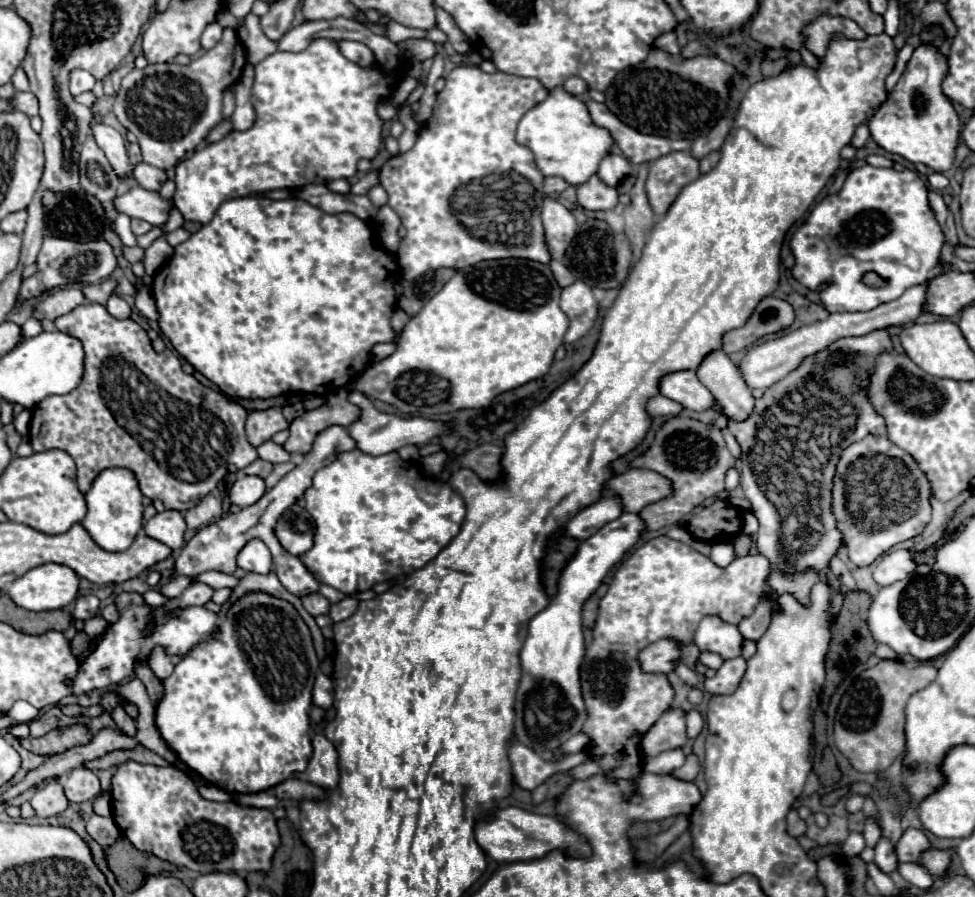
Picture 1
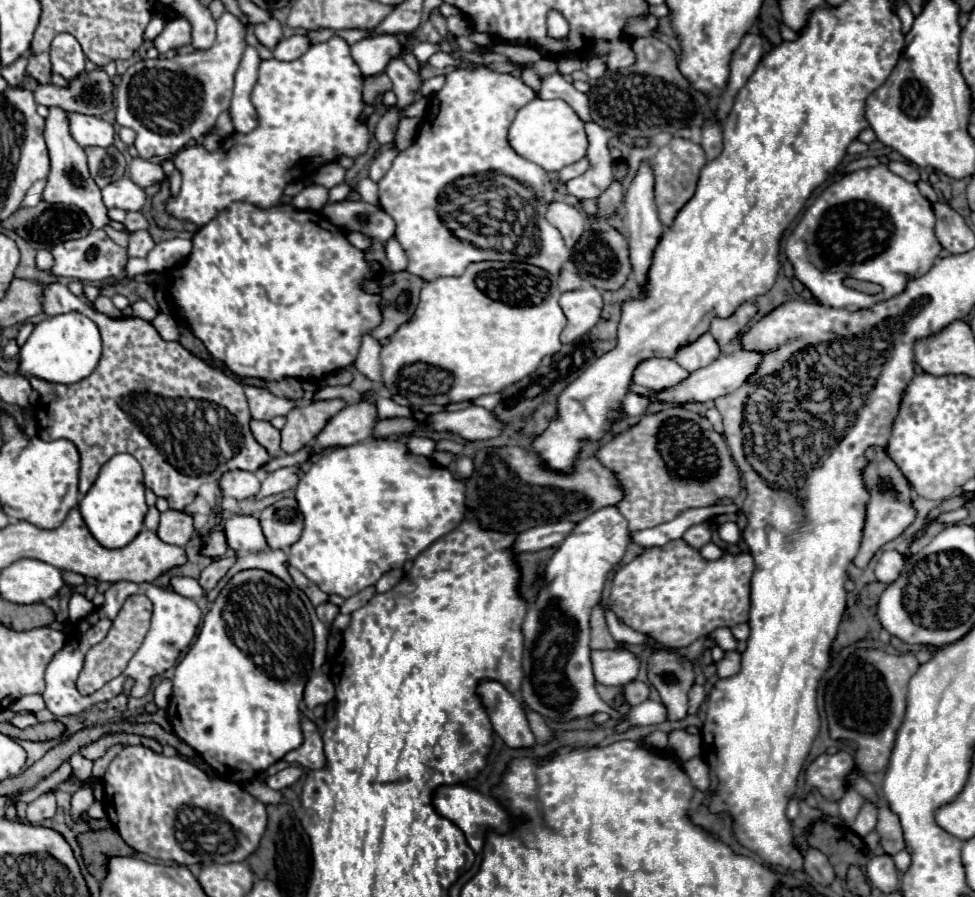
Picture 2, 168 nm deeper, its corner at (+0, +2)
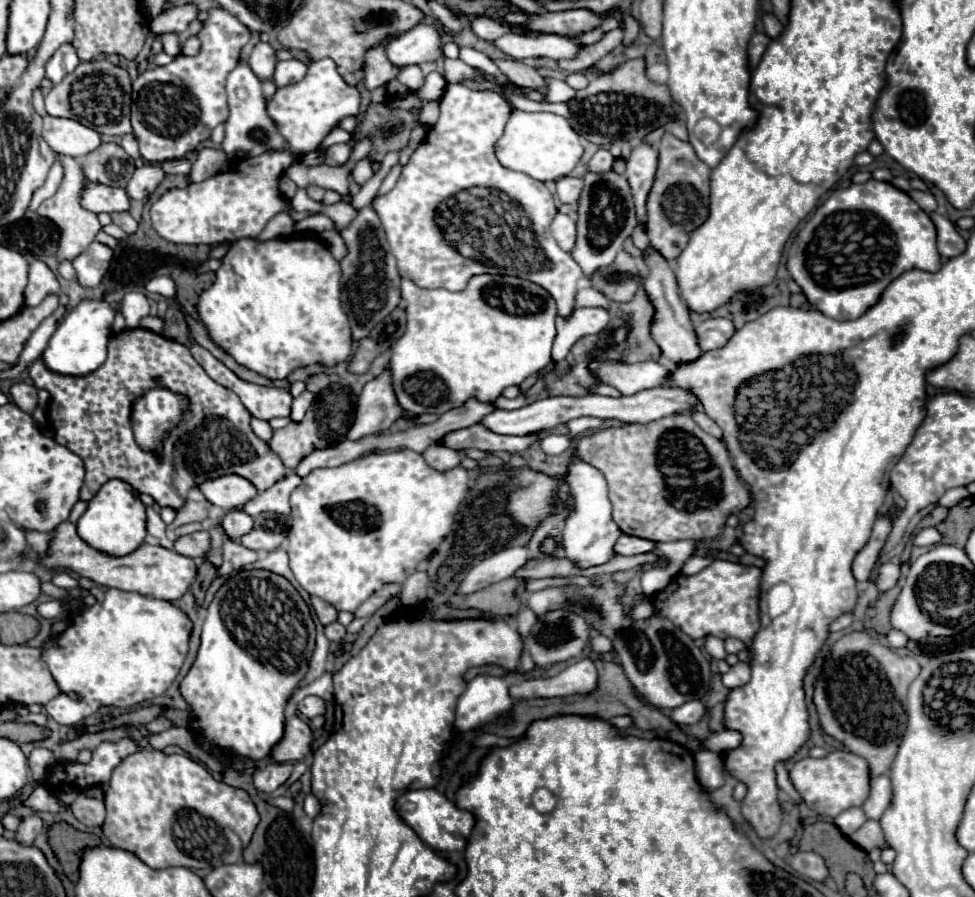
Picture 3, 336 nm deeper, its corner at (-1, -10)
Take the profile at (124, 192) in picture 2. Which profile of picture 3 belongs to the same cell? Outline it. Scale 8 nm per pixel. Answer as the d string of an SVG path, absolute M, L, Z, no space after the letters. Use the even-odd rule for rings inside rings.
M87 182L85 192L83 192L83 206L95 214L107 212L129 212L131 208L131 198L123 188L109 188L101 184Z

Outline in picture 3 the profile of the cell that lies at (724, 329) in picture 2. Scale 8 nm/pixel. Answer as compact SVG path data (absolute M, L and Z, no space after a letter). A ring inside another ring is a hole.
M707 318L697 324L695 330L703 350L717 350L723 348L735 334L735 324L727 318Z

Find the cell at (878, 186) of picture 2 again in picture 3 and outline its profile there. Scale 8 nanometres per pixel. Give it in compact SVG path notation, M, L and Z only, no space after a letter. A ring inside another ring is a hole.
M867 180L863 184L851 184L849 188L835 190L797 232L789 254L787 270L801 286L809 304L833 320L855 320L873 308L887 284L907 270L919 268L925 272L937 272L941 268L941 256L935 246L937 230L931 218L911 200L903 190L889 182Z

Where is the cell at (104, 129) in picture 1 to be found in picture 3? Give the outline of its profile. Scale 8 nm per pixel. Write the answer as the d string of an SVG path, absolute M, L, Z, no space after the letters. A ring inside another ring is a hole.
M55 116L43 118L43 136L55 152L69 154L73 158L83 158L103 144L101 136L95 130L85 128L75 120Z

